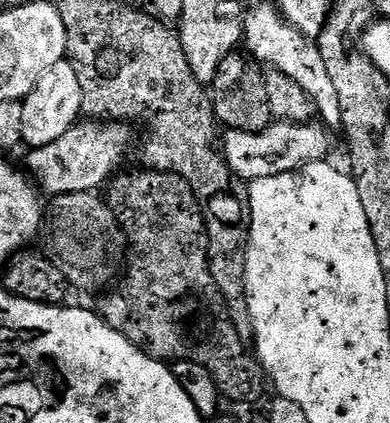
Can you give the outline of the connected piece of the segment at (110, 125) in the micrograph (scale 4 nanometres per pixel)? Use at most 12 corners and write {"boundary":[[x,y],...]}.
{"boundary":[[120,120],[77,121],[27,151],[48,196],[99,191],[123,167]]}

